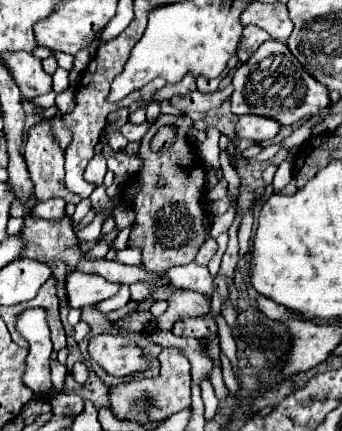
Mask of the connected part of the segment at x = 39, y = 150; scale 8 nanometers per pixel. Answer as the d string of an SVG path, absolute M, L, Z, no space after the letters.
M43 121L29 131L25 139L23 155L27 161L31 181L35 183L37 201L63 197L73 205L79 203L77 195L61 187L61 179L65 179L63 151L53 139L53 135L49 133L49 121Z

